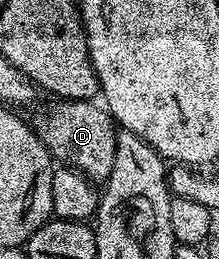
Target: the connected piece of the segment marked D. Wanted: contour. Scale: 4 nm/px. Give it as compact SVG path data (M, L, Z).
M60 99L50 102L36 113L35 119L33 118L33 130L42 143L46 145L52 160L78 171L88 180L96 181L95 179L99 179L99 181L105 181L113 169L115 137L117 134L117 124L112 119L110 111L107 110L106 106L86 99Z

